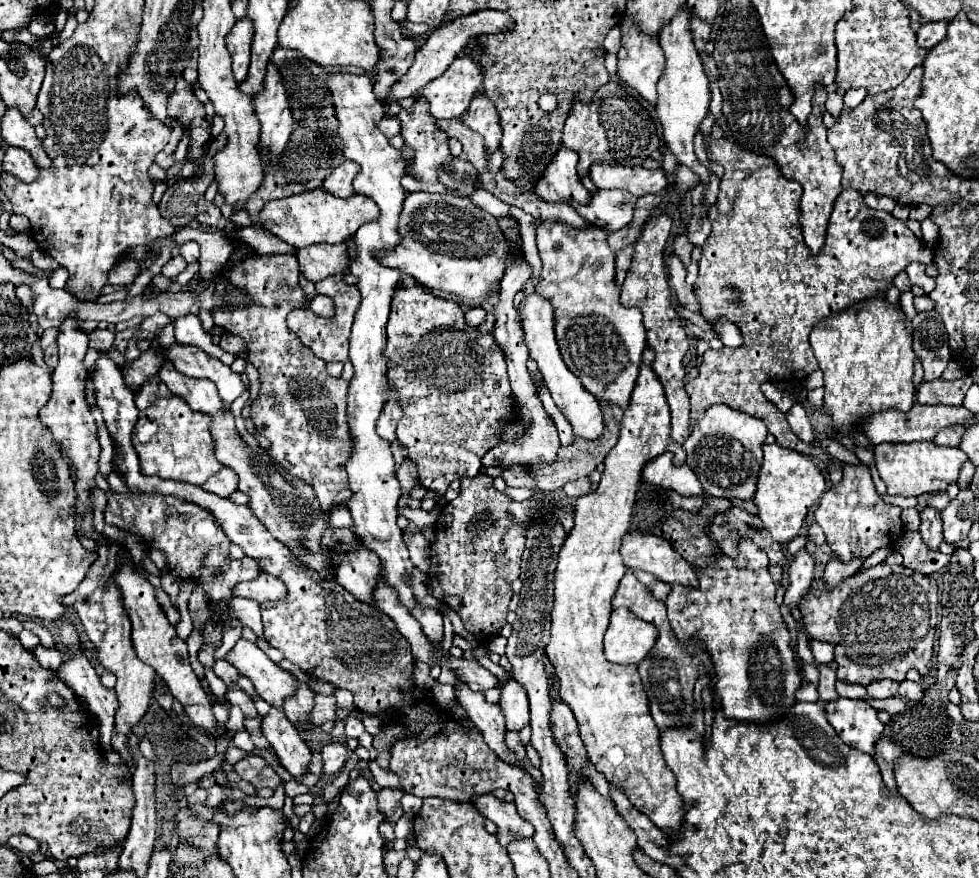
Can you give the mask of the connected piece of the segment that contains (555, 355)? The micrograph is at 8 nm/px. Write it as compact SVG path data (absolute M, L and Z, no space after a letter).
M531 279L523 285L523 301L521 301L521 321L523 321L523 329L525 329L525 343L529 347L529 355L537 361L539 371L543 373L543 381L547 385L547 389L551 391L551 397L555 401L555 405L561 409L561 413L567 417L567 421L571 423L575 435L579 437L589 437L595 439L601 431L603 431L603 415L599 409L599 403L595 401L595 397L591 393L587 393L583 389L583 385L579 385L577 377L567 369L567 365L563 363L563 357L559 353L557 341L555 341L555 329L553 329L553 307L551 301L541 297L535 287L537 287L539 279Z

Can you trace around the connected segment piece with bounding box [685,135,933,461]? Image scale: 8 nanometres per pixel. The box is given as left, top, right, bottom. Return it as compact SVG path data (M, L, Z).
M707 135L705 141L709 159L717 161L725 169L725 173L721 177L721 191L717 199L719 215L713 221L711 235L701 247L703 253L699 257L699 277L695 281L695 293L701 301L701 313L709 321L723 317L737 325L745 339L745 345L739 349L725 347L719 351L707 351L703 355L699 375L685 385L691 401L691 419L697 421L709 405L729 405L735 411L761 419L767 425L769 433L775 435L779 445L827 461L831 457L829 453L823 453L823 449L819 447L805 445L791 431L785 413L779 411L771 401L767 401L759 391L761 383L779 381L789 387L801 385L813 371L819 369L809 345L809 331L813 329L813 325L817 325L821 319L827 319L827 315L847 309L849 305L869 295L883 295L893 283L893 277L905 271L911 261L921 261L923 265L933 263L933 251L923 249L921 241L909 231L909 227L903 221L895 219L891 213L873 211L871 207L867 207L859 191L841 191L829 217L827 241L821 251L813 255L805 245L799 229L801 185L797 181L785 179L779 173L773 157L769 155L745 151L729 139L713 139L711 135Z

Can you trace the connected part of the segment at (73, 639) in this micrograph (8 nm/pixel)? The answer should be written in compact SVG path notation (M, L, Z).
M65 621L65 623L61 625L61 641L67 645L69 653L73 653L73 659L69 659L67 663L63 663L63 665L59 667L57 677L59 677L67 687L71 687L77 697L85 697L85 699L87 699L89 711L91 711L93 717L99 721L99 733L101 733L99 741L101 741L101 747L109 753L109 751L111 751L111 733L113 733L113 725L115 725L115 713L117 713L117 707L119 707L117 697L115 697L115 691L101 685L99 675L95 673L95 669L91 667L91 663L81 655L83 651L79 649L77 631L75 631L75 627L73 627L69 621Z

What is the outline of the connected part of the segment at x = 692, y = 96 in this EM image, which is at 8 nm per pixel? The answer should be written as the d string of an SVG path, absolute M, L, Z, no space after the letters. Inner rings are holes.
M681 7L679 13L663 25L659 31L659 43L665 51L665 71L657 83L657 115L663 125L663 137L667 141L667 147L675 153L677 163L687 165L691 171L695 171L701 177L701 183L709 181L709 171L697 161L693 153L693 137L699 129L699 123L705 119L709 111L709 79L703 71L701 57L693 45L693 35L691 35L691 11L687 7Z

